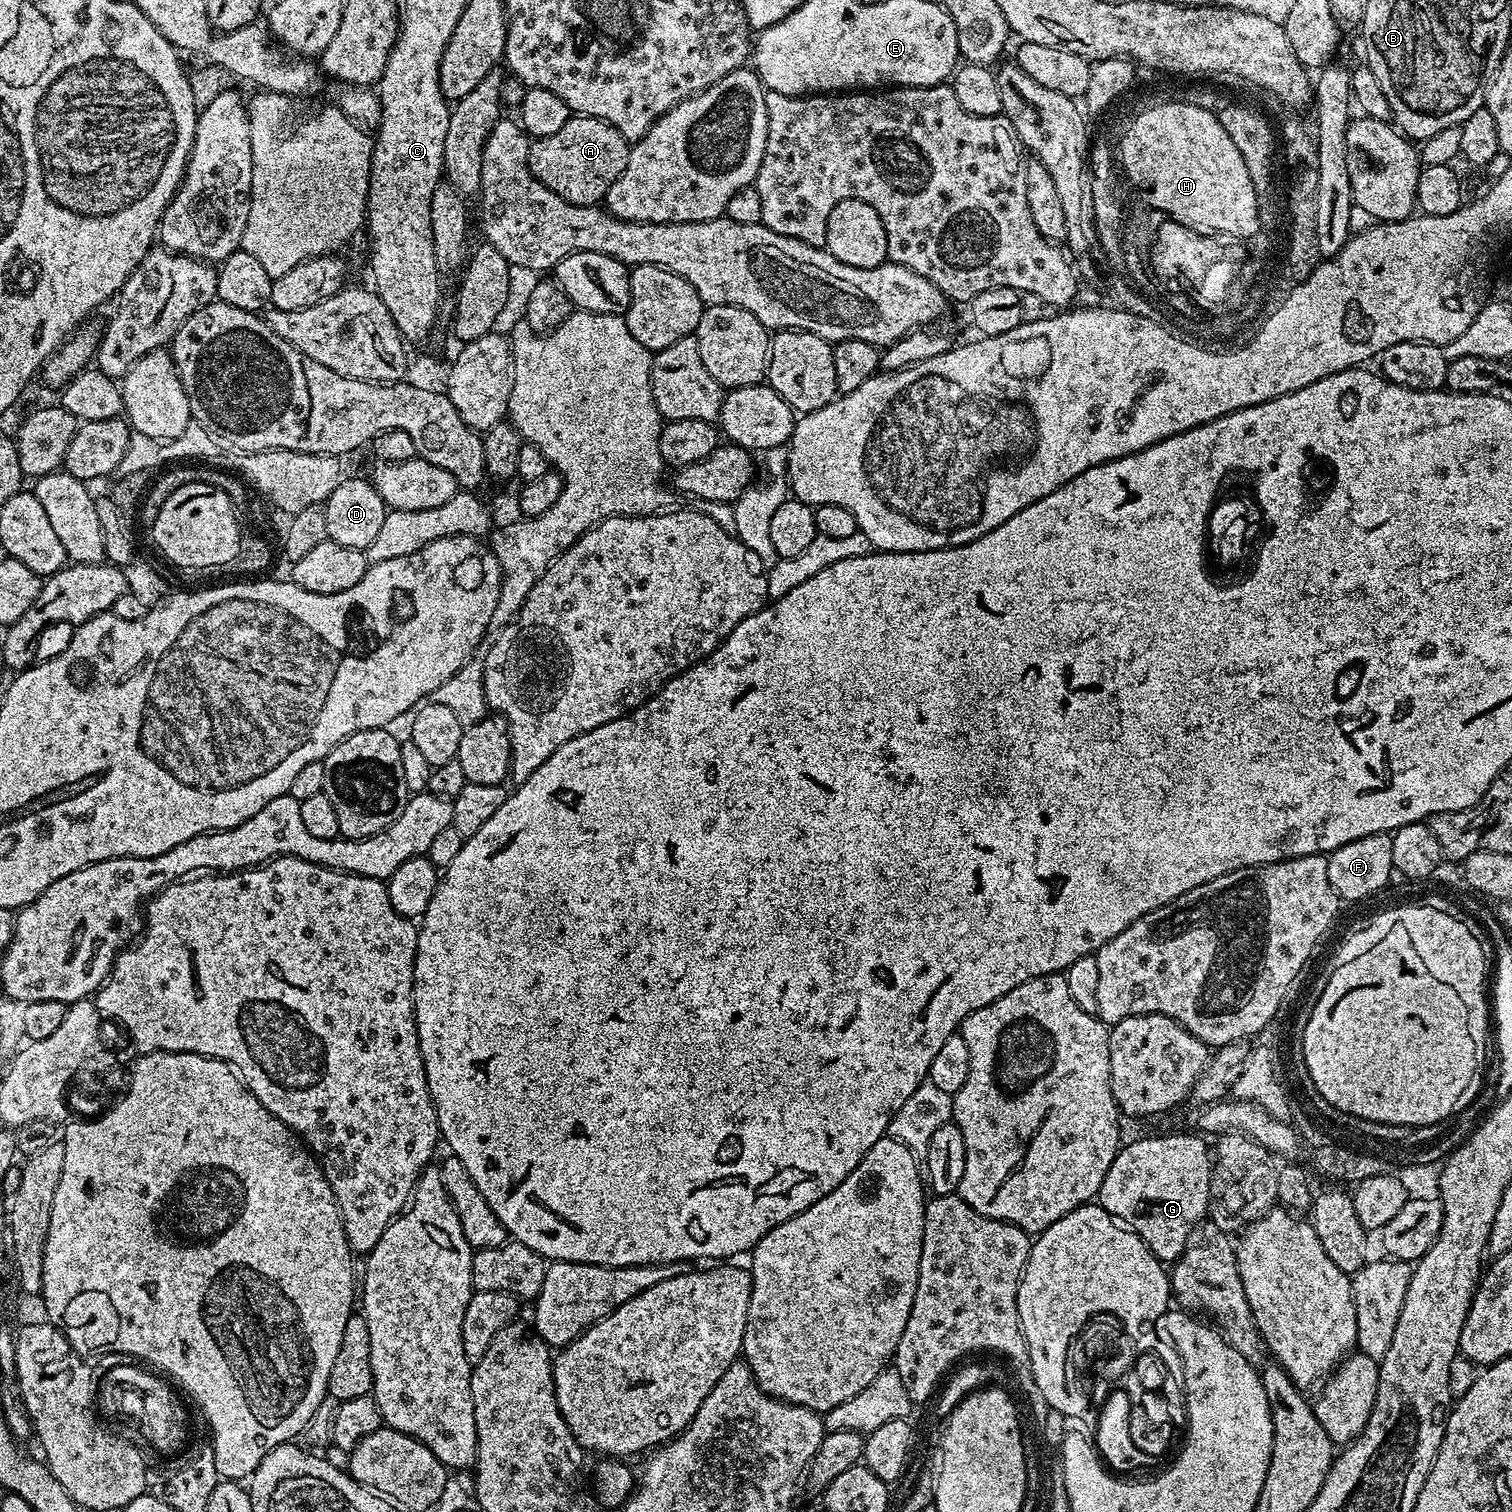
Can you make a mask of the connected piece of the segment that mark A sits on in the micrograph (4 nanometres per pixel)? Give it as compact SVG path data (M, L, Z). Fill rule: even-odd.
M572 114L569 115L566 126L558 130L558 134L550 134L550 138L531 141L528 150L528 169L534 174L534 178L538 178L538 182L542 182L542 186L554 190L558 198L566 198L566 202L571 204L596 206L607 197L610 186L614 186L622 170L626 170L629 147L629 140L614 125L593 116Z

